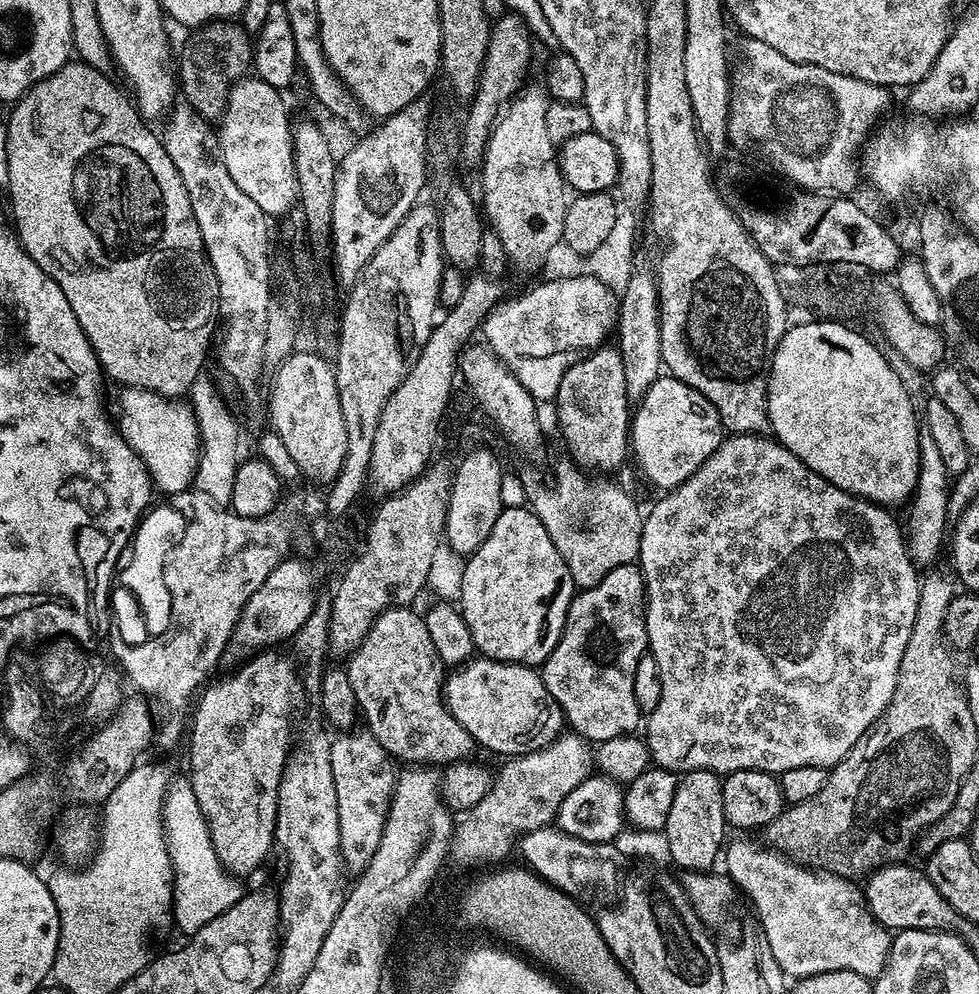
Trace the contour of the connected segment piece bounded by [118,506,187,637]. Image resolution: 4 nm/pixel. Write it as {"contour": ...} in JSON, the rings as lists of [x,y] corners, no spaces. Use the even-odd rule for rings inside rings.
{"contour":[[[151,507],[133,532],[133,539],[128,552],[128,559],[118,572],[119,585],[130,590],[141,606],[144,624],[149,637],[162,634],[168,630],[171,620],[171,596],[166,588],[164,562],[168,560],[173,547],[182,542],[187,524],[187,516],[181,507]]]}

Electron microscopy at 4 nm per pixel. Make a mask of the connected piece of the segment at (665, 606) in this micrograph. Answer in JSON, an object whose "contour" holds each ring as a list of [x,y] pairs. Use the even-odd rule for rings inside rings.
{"contour":[[[732,434],[727,438],[721,439],[718,450],[714,450],[714,454],[710,454],[710,458],[706,458],[706,462],[702,462],[702,466],[698,466],[698,470],[694,470],[694,474],[690,474],[690,478],[686,478],[686,482],[682,482],[678,487],[665,491],[661,495],[664,497],[649,512],[647,510],[644,516],[638,567],[640,573],[644,576],[644,598],[646,601],[644,621],[646,622],[646,634],[648,635],[648,652],[658,666],[658,678],[662,682],[662,698],[658,698],[658,706],[646,720],[646,728],[648,724],[646,743],[651,763],[657,768],[664,768],[667,772],[675,772],[677,774],[694,771],[712,771],[717,774],[727,774],[729,772],[771,772],[773,774],[781,774],[780,772],[792,772],[795,768],[831,769],[832,765],[838,763],[849,752],[854,746],[854,742],[858,742],[858,738],[862,738],[862,734],[886,710],[890,698],[894,694],[899,662],[902,661],[903,651],[906,650],[906,644],[910,640],[912,627],[915,622],[915,612],[918,610],[921,577],[919,575],[916,576],[918,570],[912,560],[909,559],[909,554],[906,551],[906,540],[902,535],[901,529],[900,532],[896,529],[895,522],[884,513],[887,511],[883,507],[851,496],[841,488],[834,487],[834,485],[826,482],[818,474],[811,472],[783,444],[772,438],[763,440],[764,438],[760,434]],[[766,580],[774,580],[774,582],[780,582],[780,580],[786,582],[788,580],[792,584],[792,588],[798,582],[798,588],[792,590],[792,594],[788,594],[788,592],[782,592],[782,594],[778,592],[776,594],[776,590],[764,590],[762,588]]]}

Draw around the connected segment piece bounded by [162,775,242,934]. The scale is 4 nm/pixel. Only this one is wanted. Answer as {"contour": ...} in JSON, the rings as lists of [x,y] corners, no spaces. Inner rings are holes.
{"contour":[[[177,775],[168,783],[168,789],[164,795],[162,815],[164,818],[164,841],[168,847],[170,862],[172,863],[172,911],[170,916],[171,919],[176,919],[177,926],[185,934],[191,934],[197,932],[202,926],[206,926],[206,922],[218,918],[218,914],[230,910],[234,906],[234,902],[240,900],[242,895],[241,881],[233,876],[231,872],[227,872],[220,864],[218,854],[214,854],[210,830],[206,826],[198,802],[194,798],[192,782],[187,775]]]}

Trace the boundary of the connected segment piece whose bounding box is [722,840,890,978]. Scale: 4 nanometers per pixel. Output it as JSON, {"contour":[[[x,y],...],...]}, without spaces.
{"contour":[[[736,840],[723,849],[722,862],[728,867],[727,879],[748,895],[760,919],[758,927],[785,977],[803,978],[838,970],[869,978],[879,976],[888,960],[890,932],[872,919],[862,903],[861,889],[855,888],[851,879],[813,870],[760,844]]]}

